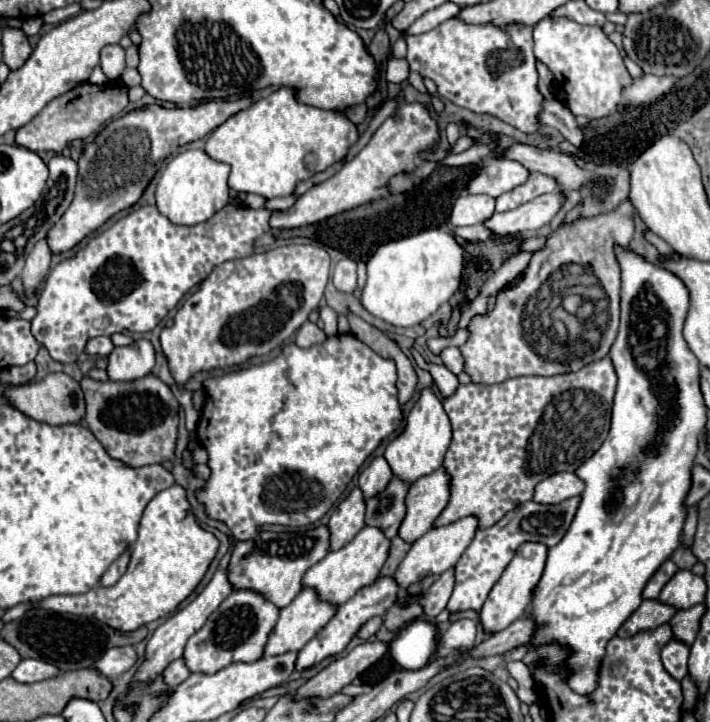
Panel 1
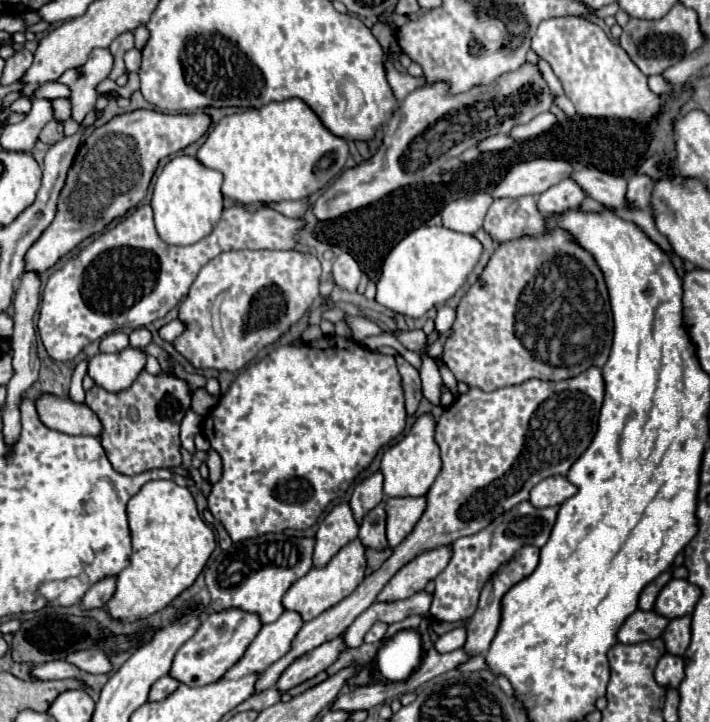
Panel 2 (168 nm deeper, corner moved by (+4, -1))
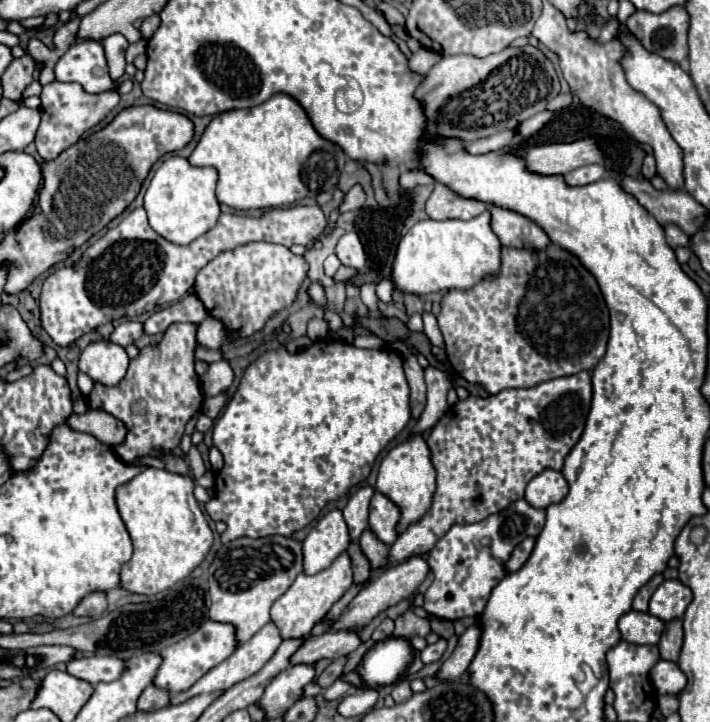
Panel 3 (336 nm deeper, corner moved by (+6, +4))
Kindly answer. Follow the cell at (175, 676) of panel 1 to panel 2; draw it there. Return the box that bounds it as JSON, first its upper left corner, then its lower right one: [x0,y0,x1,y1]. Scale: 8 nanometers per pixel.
[148,676,178,702]

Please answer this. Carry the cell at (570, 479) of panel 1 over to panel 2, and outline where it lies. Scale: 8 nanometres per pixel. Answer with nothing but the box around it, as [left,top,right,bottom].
[530,476,576,508]

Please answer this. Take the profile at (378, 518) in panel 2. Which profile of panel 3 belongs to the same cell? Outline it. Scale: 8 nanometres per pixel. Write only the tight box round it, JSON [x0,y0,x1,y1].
[360,529,388,569]

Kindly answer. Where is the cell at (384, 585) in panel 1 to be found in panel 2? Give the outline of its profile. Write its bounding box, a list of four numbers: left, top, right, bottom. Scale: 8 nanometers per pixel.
[276,638,344,694]

